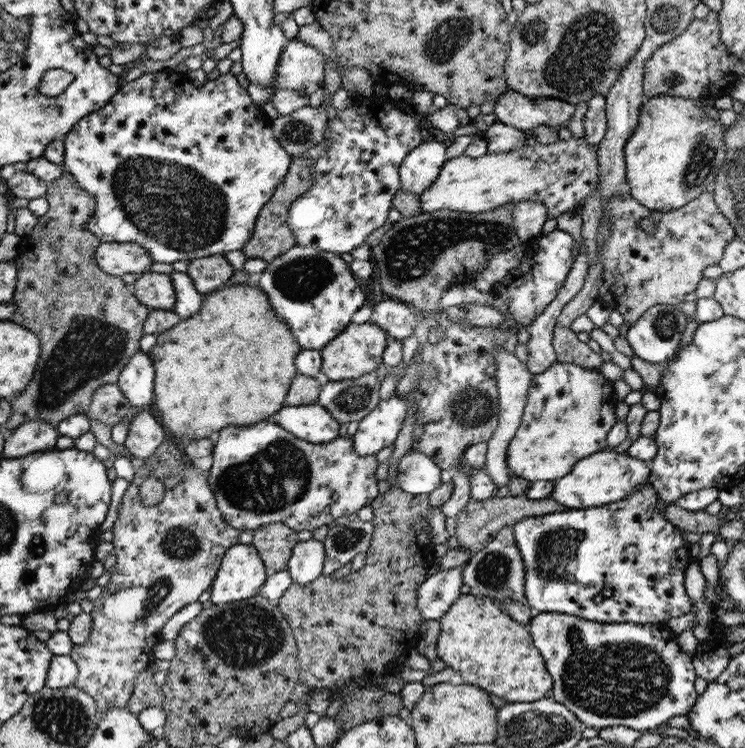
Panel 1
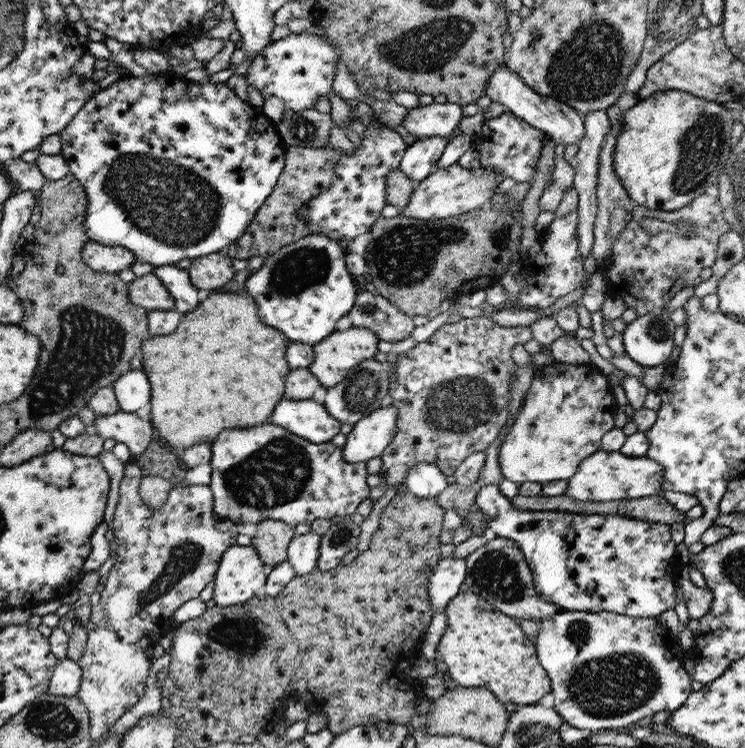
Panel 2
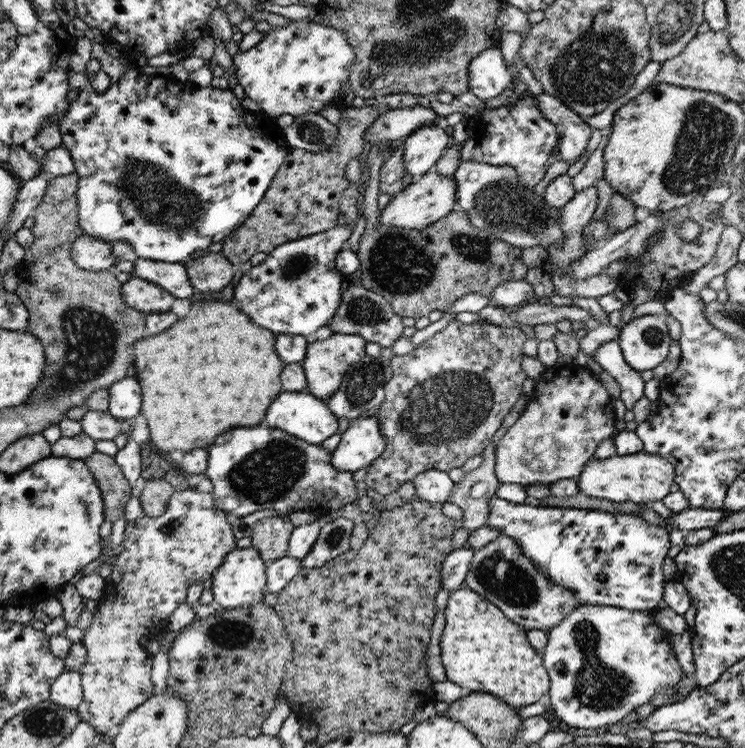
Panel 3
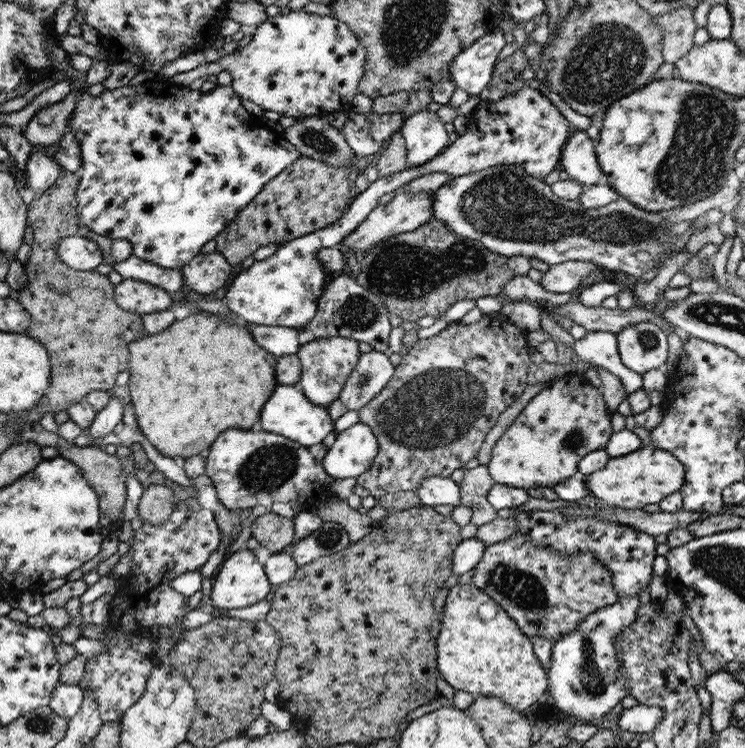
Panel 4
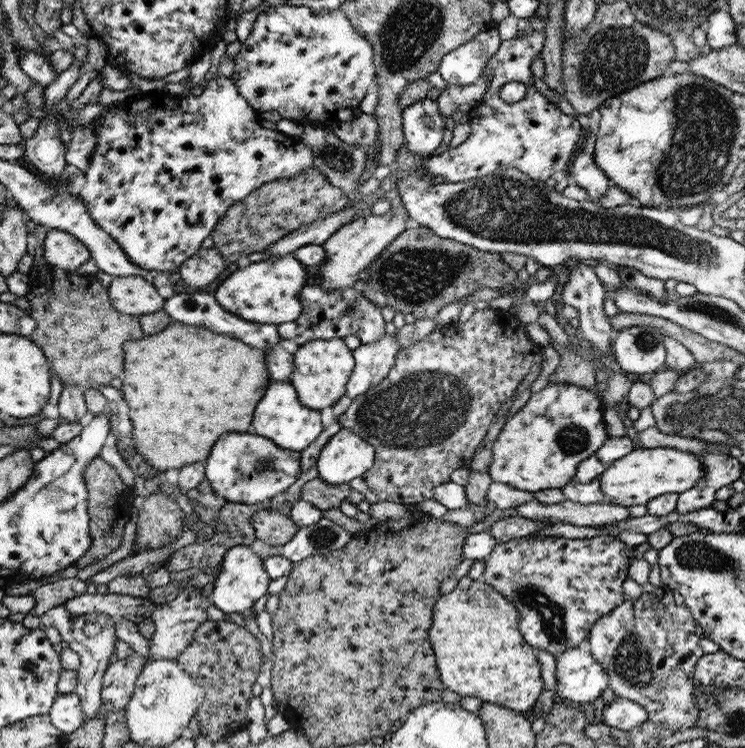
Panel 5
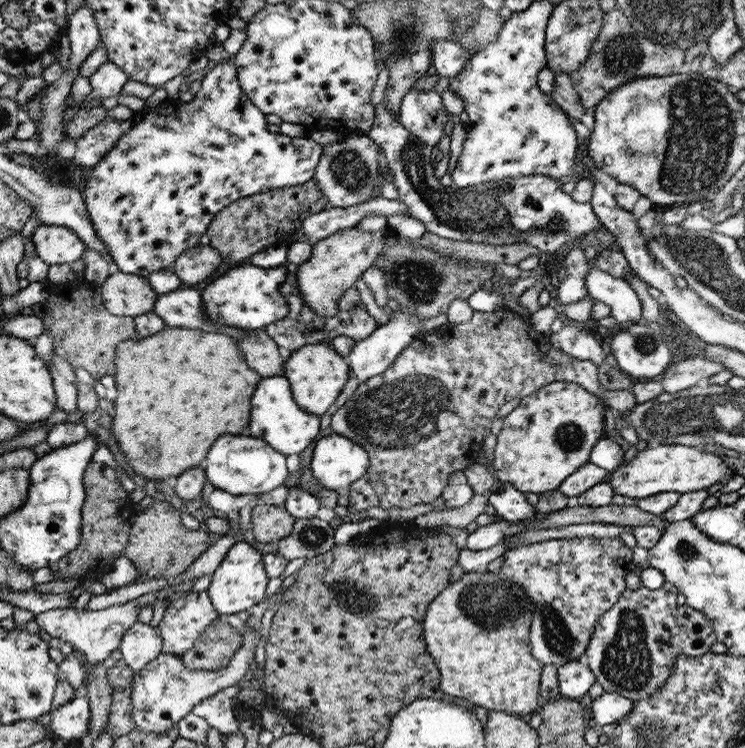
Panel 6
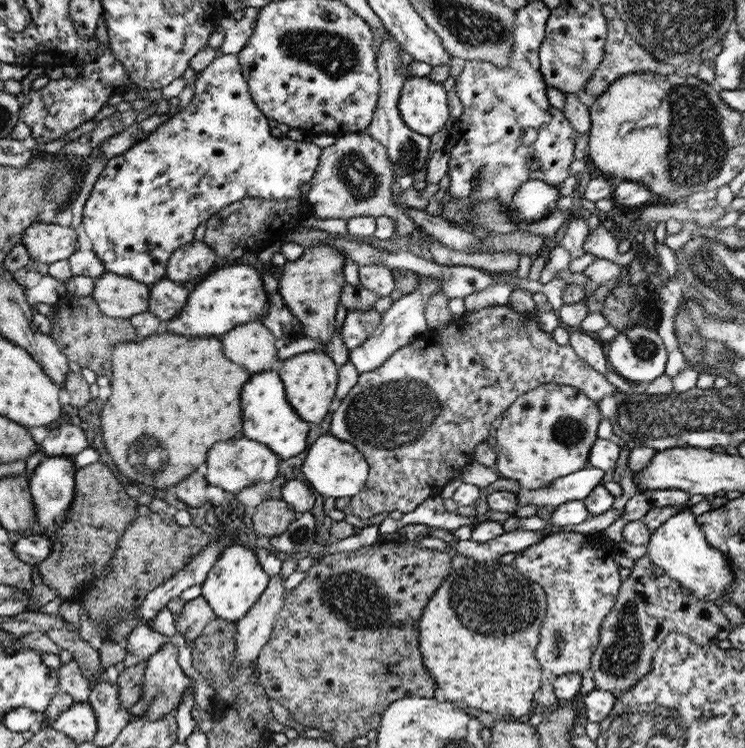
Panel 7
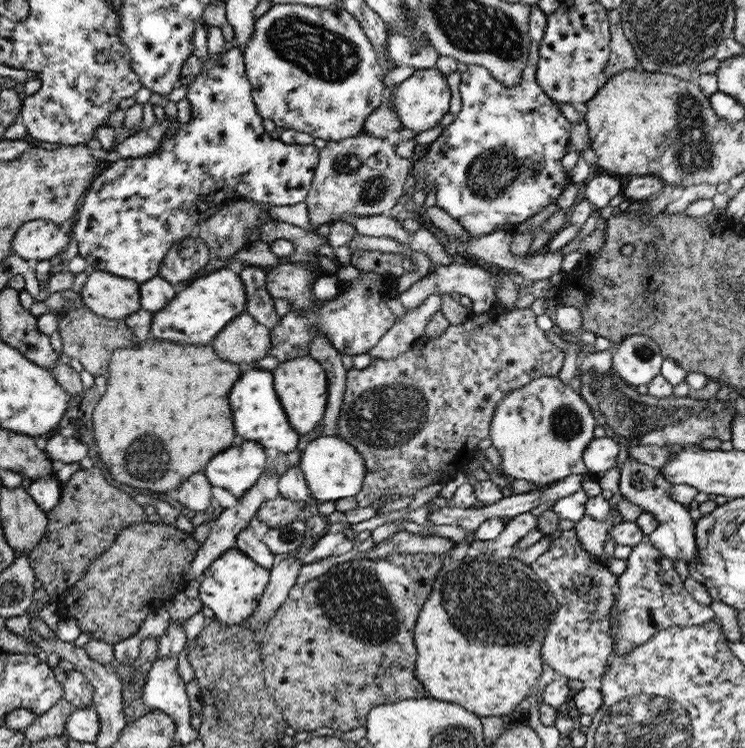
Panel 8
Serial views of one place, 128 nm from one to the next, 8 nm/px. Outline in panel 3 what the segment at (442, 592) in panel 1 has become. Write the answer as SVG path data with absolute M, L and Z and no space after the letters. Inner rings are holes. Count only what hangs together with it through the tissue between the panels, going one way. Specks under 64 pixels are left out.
M458 548L453 550L444 561L442 561L442 569L440 569L441 588L454 592L462 588L462 582L465 581L470 561L474 557L475 551L472 548Z

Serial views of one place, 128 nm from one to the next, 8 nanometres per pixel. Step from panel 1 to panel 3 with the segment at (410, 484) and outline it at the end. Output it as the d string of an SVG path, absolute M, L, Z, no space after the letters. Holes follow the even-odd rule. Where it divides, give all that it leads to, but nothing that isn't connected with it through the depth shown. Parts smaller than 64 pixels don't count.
M438 469L422 471L411 480L418 499L431 503L446 503L455 483L448 473Z

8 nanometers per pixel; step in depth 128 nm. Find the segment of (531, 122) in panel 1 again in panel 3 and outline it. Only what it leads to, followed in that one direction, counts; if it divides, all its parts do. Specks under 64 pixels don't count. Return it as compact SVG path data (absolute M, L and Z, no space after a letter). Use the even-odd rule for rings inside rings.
M498 43L474 56L468 64L469 90L482 101L500 96L506 88L512 88L514 83L510 66L506 65ZM541 93L534 95L534 98L542 116L548 118L548 122L556 124L560 134L556 151L562 154L563 160L573 164L588 146L592 131L590 125L578 113L553 96Z

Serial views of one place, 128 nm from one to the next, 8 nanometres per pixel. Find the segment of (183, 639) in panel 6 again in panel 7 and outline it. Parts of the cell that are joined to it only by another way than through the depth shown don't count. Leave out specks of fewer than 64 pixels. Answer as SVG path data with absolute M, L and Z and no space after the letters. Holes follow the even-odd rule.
M200 595L184 603L178 619L175 619L176 630L186 640L195 641L206 624L216 618L217 616L208 601Z

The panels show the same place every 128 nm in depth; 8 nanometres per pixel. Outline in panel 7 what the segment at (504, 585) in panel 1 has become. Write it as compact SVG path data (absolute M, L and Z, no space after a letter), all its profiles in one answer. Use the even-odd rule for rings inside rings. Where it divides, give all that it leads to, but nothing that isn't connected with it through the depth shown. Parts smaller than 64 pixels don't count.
M558 531L544 536L538 544L516 553L513 566L522 576L542 586L546 592L546 616L540 625L540 640L535 651L535 658L543 669L550 670L556 676L568 672L586 674L592 663L592 656L598 641L600 627L604 617L612 610L620 592L623 578L620 576L620 564L614 556L621 554L618 544L598 534L582 534L576 531Z

